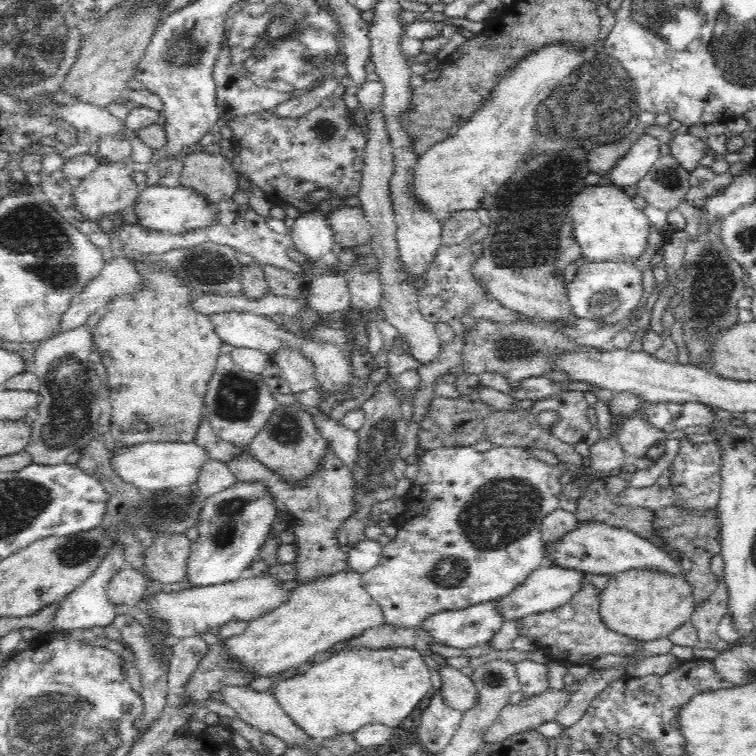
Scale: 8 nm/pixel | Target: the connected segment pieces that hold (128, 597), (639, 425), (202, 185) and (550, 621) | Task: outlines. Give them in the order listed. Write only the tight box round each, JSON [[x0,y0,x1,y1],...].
[[105,564,149,607],[619,414,667,462],[182,150,240,203],[517,574,645,665]]

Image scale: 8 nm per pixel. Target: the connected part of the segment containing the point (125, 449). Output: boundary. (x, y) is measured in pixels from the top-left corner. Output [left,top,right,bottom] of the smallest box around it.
[108,442,208,492]

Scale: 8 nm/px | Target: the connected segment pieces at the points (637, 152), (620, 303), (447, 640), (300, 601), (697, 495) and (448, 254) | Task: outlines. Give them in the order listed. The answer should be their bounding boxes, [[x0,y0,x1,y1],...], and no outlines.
[[590,134,661,190],[567,262,644,322],[421,602,502,650],[228,570,384,677],[670,440,721,508],[419,243,512,323]]

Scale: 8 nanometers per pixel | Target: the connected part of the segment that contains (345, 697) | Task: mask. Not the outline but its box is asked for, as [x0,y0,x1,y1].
[274,647,432,740]

